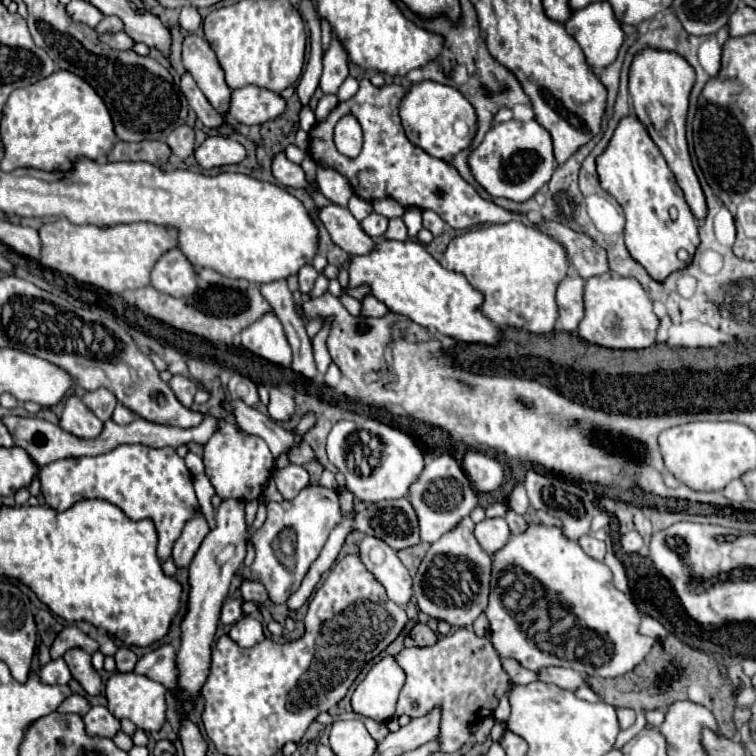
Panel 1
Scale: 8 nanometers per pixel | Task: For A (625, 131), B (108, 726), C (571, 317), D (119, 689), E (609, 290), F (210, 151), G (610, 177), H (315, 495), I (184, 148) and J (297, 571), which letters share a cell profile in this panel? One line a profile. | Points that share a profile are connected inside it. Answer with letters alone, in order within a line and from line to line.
A G
B
C
D
E
F
H J
I

